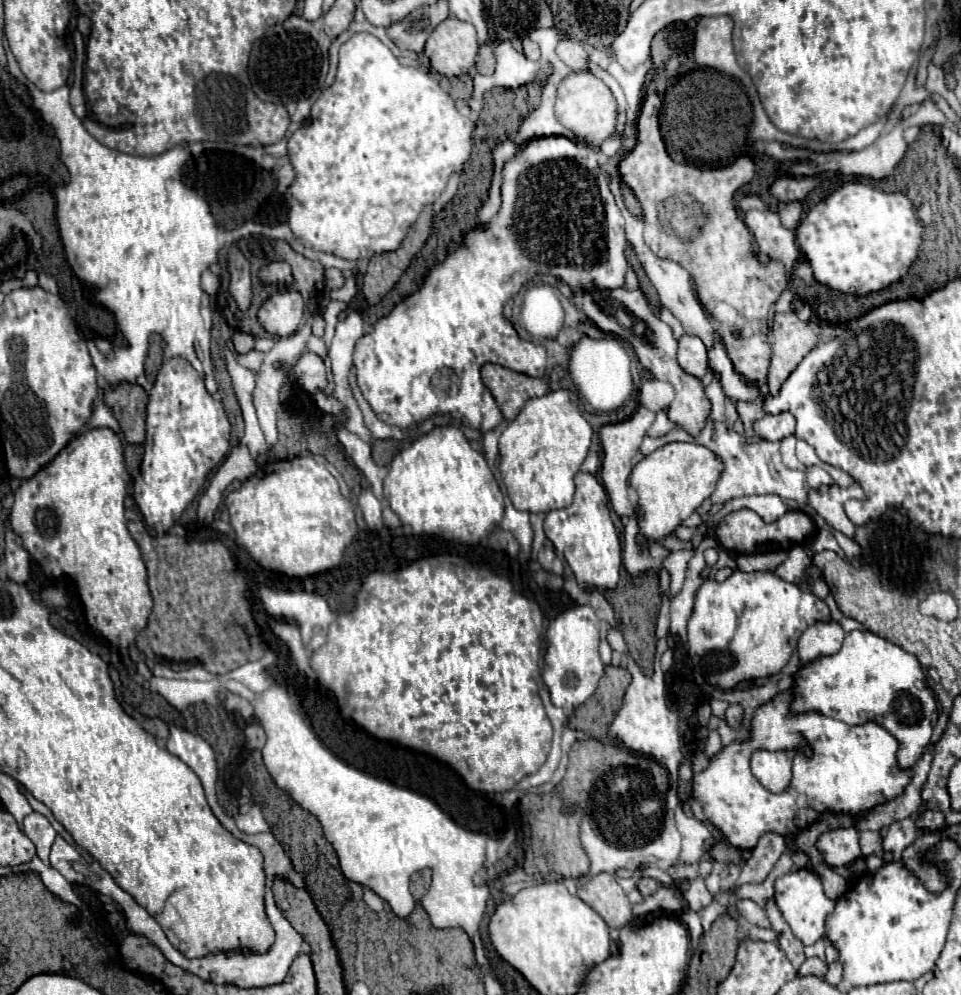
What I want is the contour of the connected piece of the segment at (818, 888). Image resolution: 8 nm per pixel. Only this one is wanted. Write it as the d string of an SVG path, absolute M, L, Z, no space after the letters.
M799 869L799 871L787 873L785 877L779 877L775 881L773 899L775 899L775 905L781 911L783 919L789 923L791 931L795 933L795 937L799 937L805 945L813 945L817 939L823 937L825 921L833 913L835 901L823 893L823 885L821 885L821 879L817 877L817 873L813 873L811 869Z

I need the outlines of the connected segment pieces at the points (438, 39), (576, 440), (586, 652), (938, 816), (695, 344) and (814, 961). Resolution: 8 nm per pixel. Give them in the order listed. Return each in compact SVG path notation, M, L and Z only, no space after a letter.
M455 17L439 23L425 45L431 67L447 77L469 73L469 69L475 67L477 51L479 41L475 27Z
M567 389L529 399L499 437L499 473L515 509L549 513L569 507L575 493L573 477L587 457L591 437L593 429L571 401Z
M573 607L563 611L559 617L551 621L547 627L547 649L543 653L543 681L549 687L551 701L557 707L563 707L567 711L573 711L581 703L585 703L601 675L603 675L603 663L599 659L599 619L591 607Z
M925 811L919 819L921 827L927 827L929 831L939 831L943 829L943 813L939 811Z
M683 335L679 339L679 353L677 361L681 369L697 379L703 379L703 375L709 369L709 359L707 359L707 349L699 337L693 335Z
M811 957L811 959L805 959L805 963L801 965L799 969L799 975L817 975L817 977L823 977L827 971L827 963L823 963L821 959L817 957Z

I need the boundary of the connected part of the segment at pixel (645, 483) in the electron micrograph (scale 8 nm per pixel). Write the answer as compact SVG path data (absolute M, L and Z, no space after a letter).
M669 443L643 457L629 475L629 487L637 493L635 515L639 521L641 547L649 547L673 535L683 519L713 493L721 471L721 459L697 443Z

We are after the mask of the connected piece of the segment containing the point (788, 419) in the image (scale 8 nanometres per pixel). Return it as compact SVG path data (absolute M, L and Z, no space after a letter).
M783 411L779 415L765 415L761 421L755 423L755 431L765 441L781 441L783 437L793 435L795 419L789 411Z

